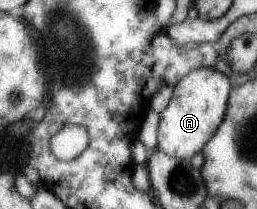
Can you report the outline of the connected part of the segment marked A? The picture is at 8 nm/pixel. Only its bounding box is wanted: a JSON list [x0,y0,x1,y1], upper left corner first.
[158,67,234,160]

